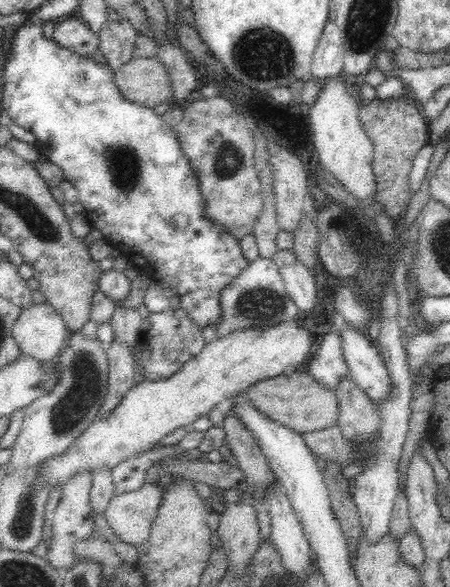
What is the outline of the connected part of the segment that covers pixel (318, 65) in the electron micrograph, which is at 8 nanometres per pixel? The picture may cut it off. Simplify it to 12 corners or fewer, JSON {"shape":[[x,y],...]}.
{"shape":[[328,20],[309,77],[325,79],[343,69],[342,34]]}

